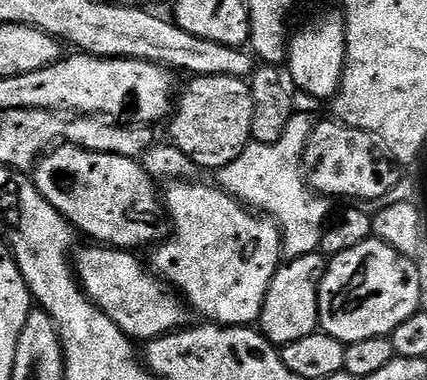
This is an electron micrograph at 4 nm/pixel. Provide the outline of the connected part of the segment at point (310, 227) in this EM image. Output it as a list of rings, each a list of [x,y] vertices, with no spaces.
[[[302,110],[295,111],[276,144],[260,144],[251,140],[244,152],[232,160],[232,164],[216,171],[218,189],[232,195],[243,206],[272,219],[279,226],[283,253],[287,259],[315,253],[321,247],[328,214],[334,206],[331,199],[317,195],[306,185],[301,165],[315,125],[315,118]]]

